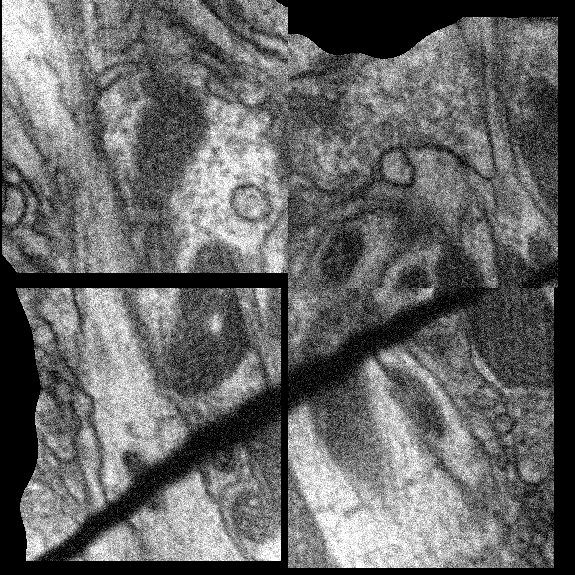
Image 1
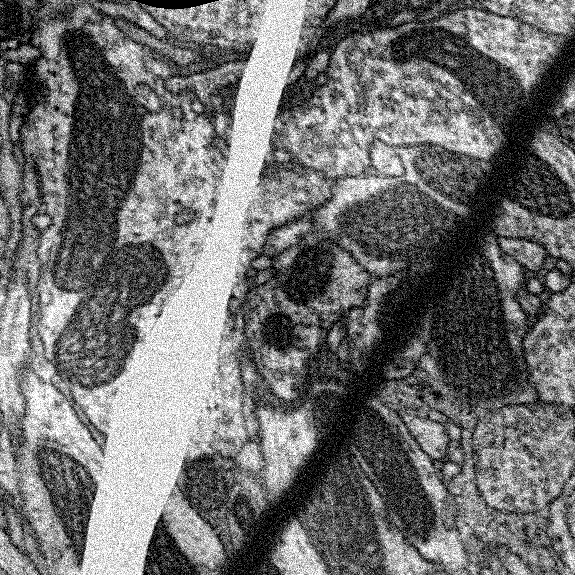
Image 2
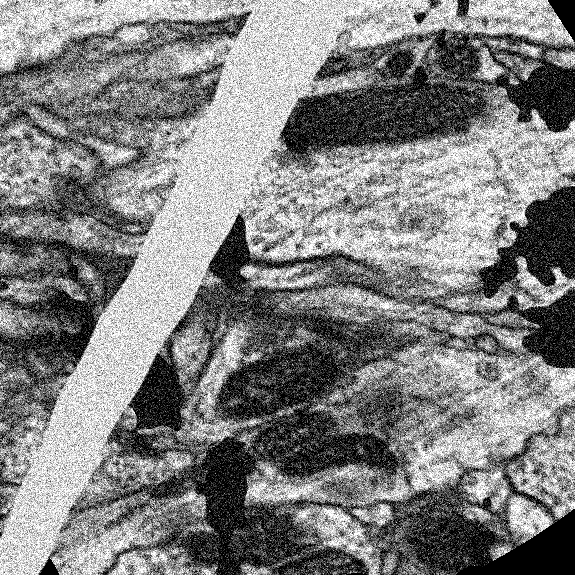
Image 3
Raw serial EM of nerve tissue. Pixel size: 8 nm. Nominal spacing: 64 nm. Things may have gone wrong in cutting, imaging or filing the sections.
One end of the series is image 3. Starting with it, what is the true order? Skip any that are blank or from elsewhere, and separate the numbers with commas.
3, 1, 2

